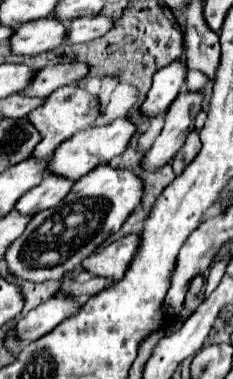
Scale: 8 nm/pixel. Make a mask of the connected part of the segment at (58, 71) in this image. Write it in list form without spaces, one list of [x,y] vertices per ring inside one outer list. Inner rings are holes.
[[[48,64],[48,66],[40,68],[34,74],[30,86],[20,94],[30,96],[30,98],[46,98],[48,94],[52,94],[60,86],[74,84],[80,78],[84,78],[86,74],[88,74],[88,66],[80,66],[80,64]]]

